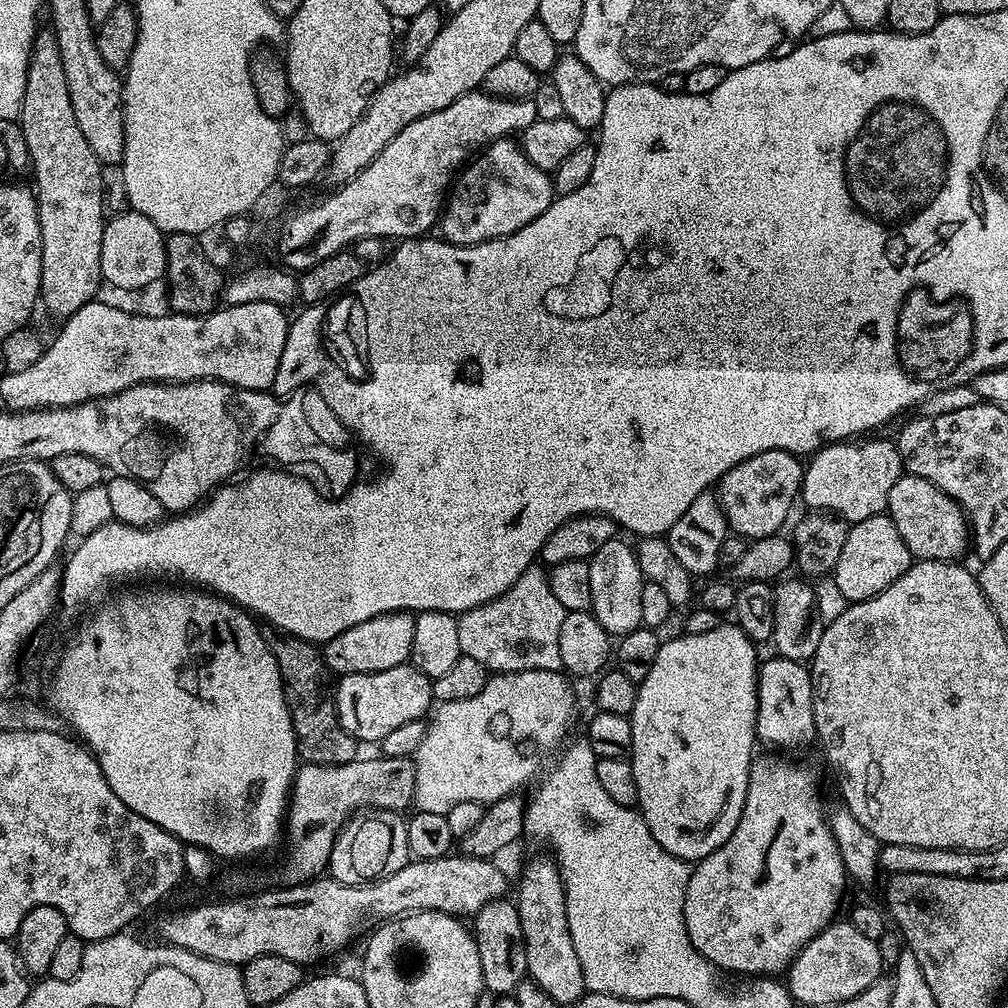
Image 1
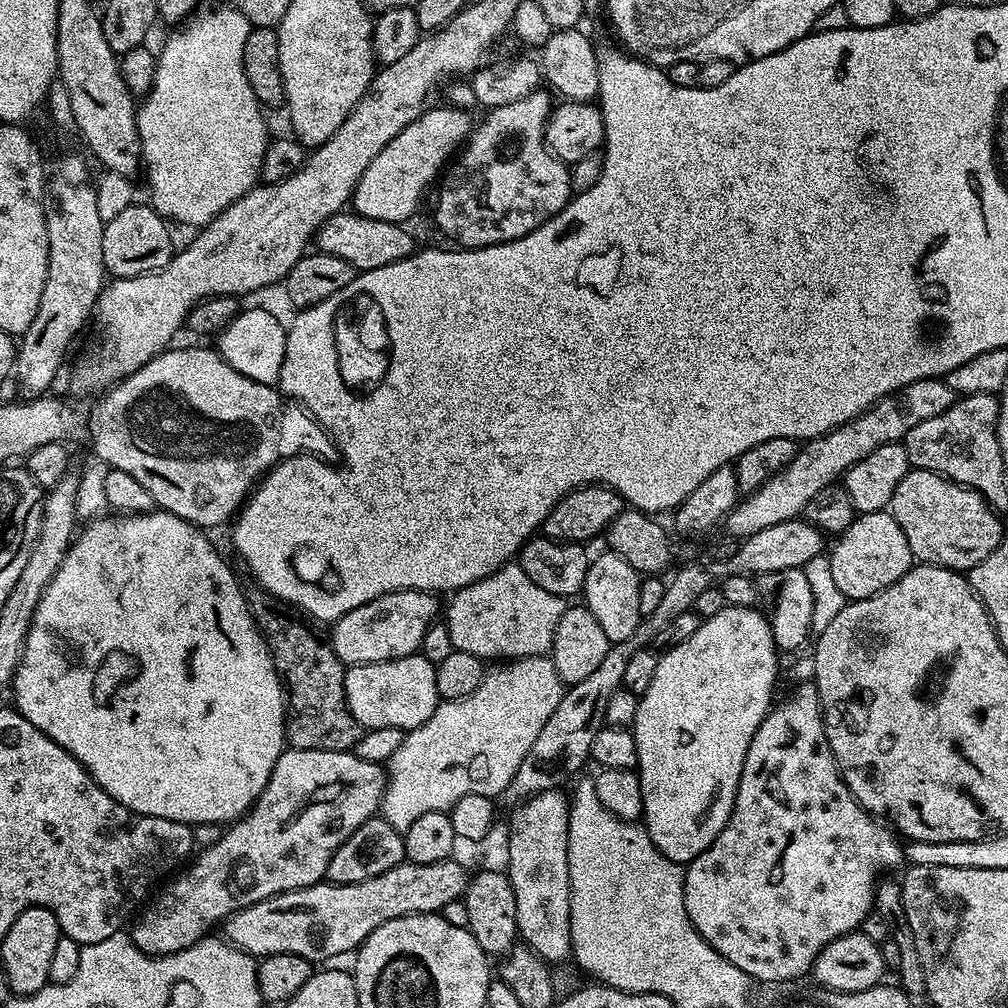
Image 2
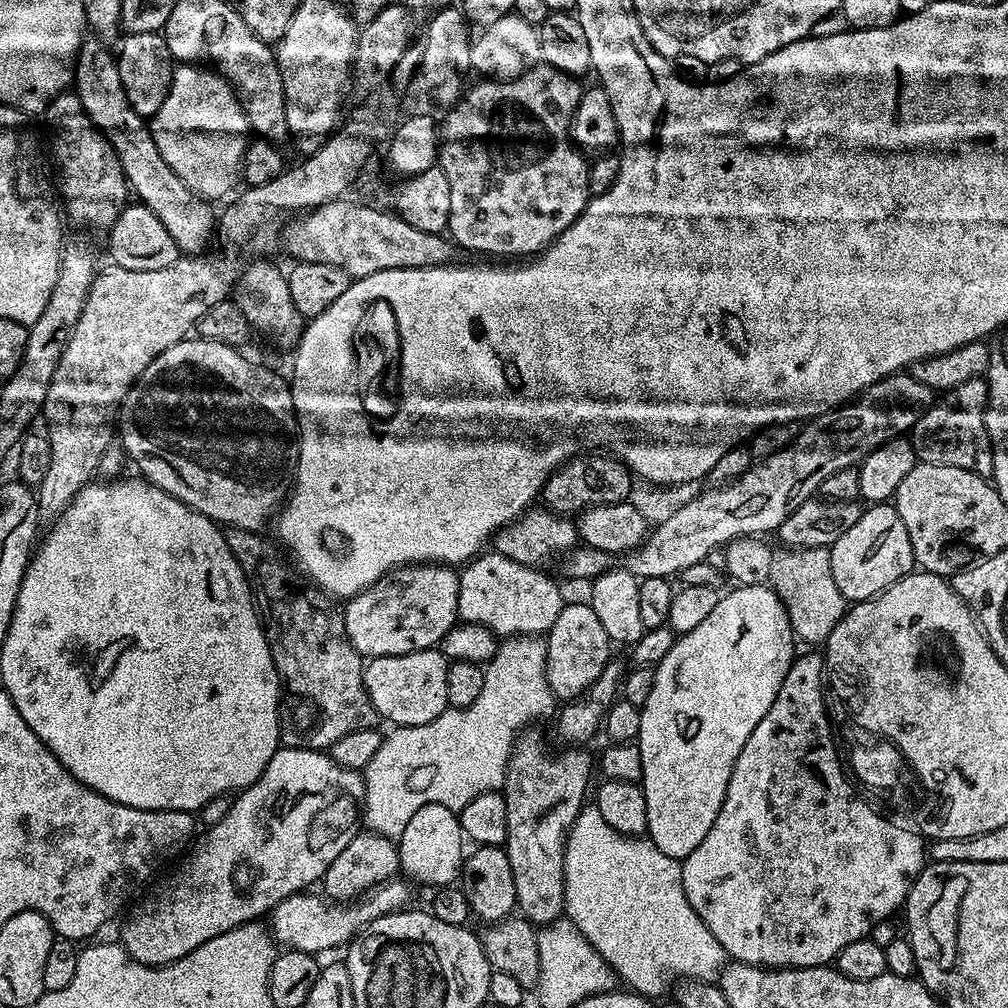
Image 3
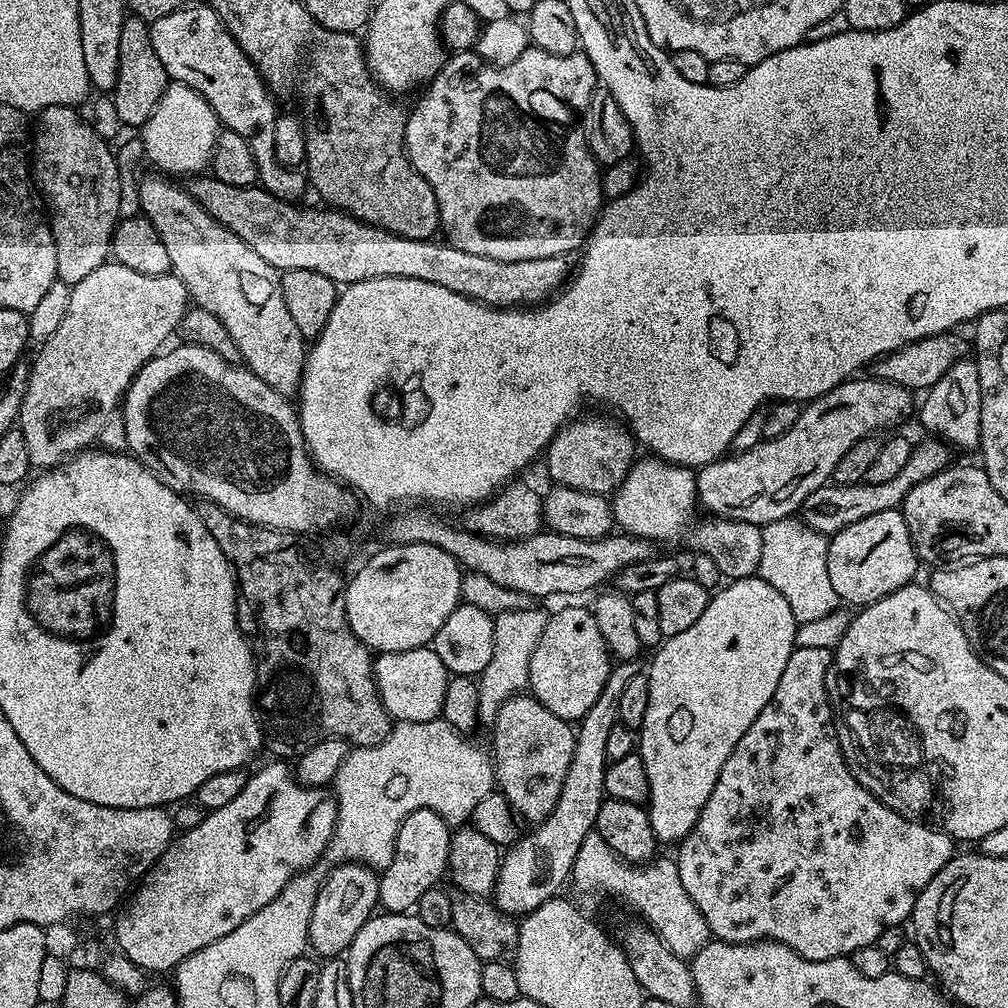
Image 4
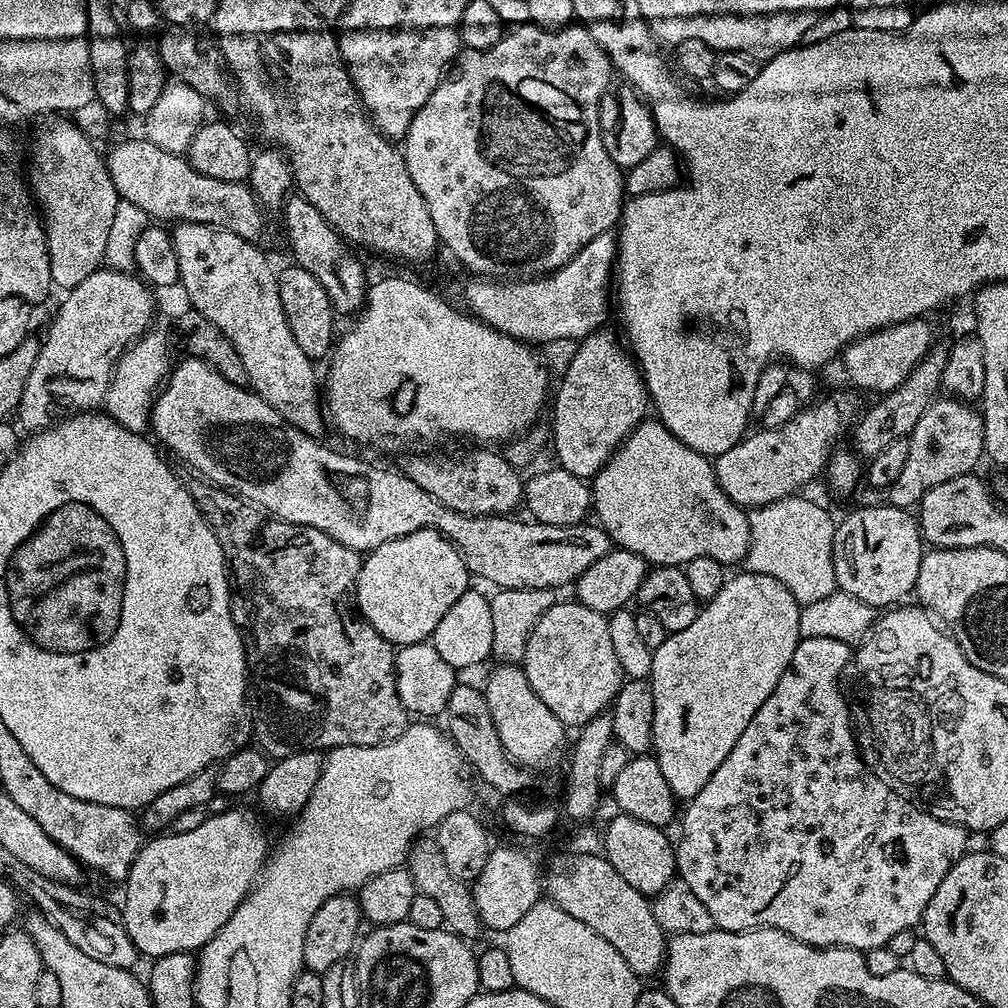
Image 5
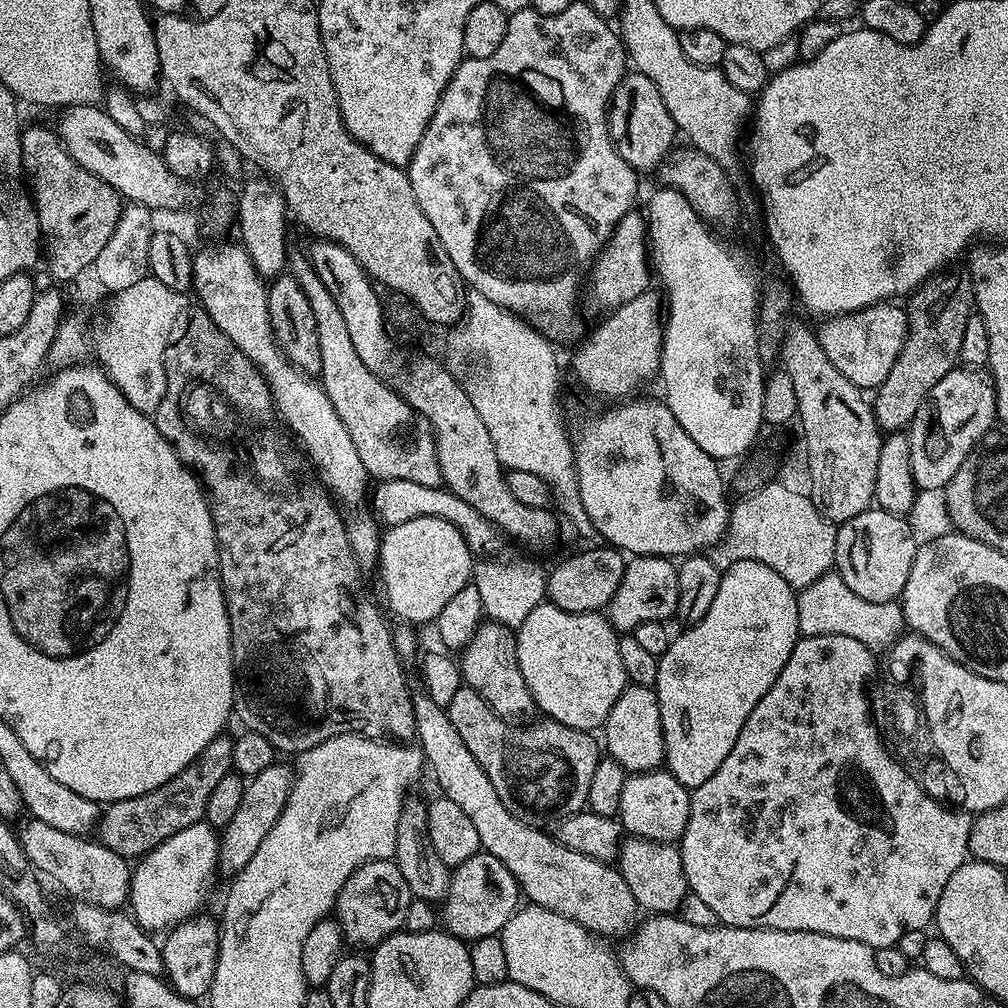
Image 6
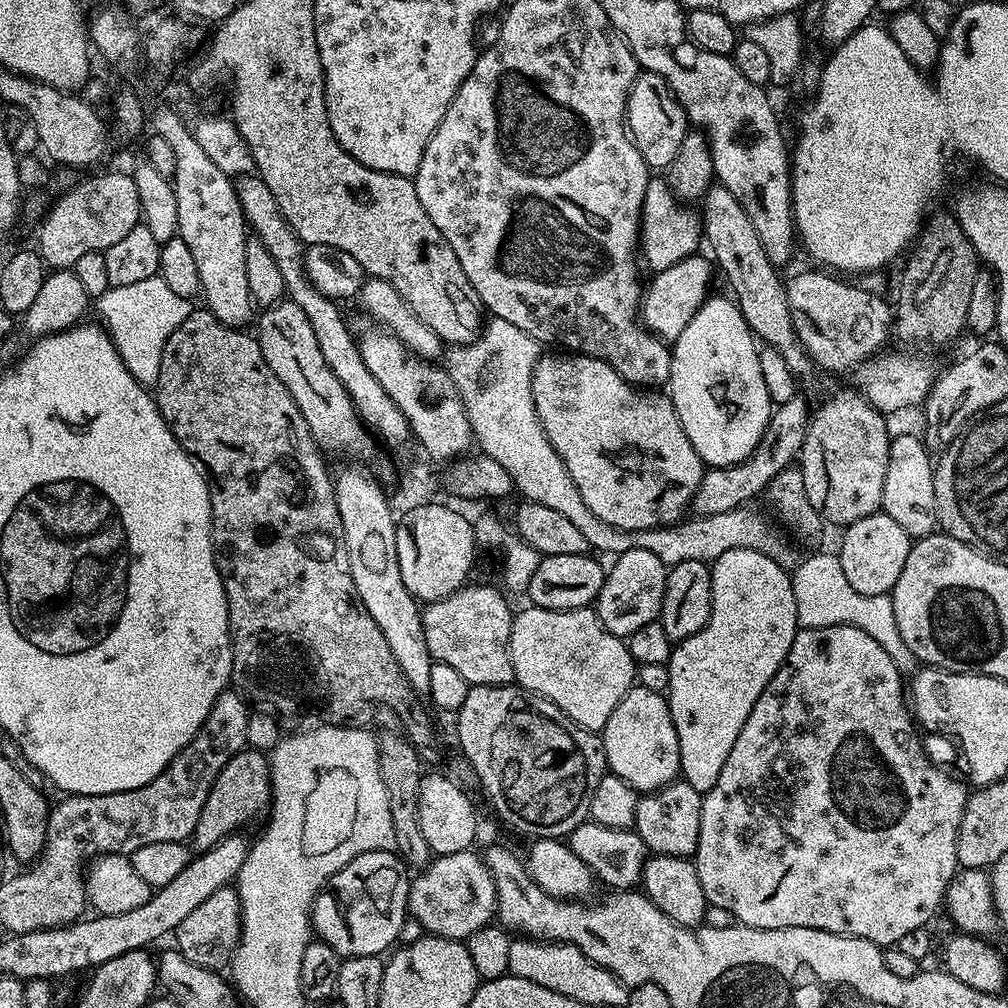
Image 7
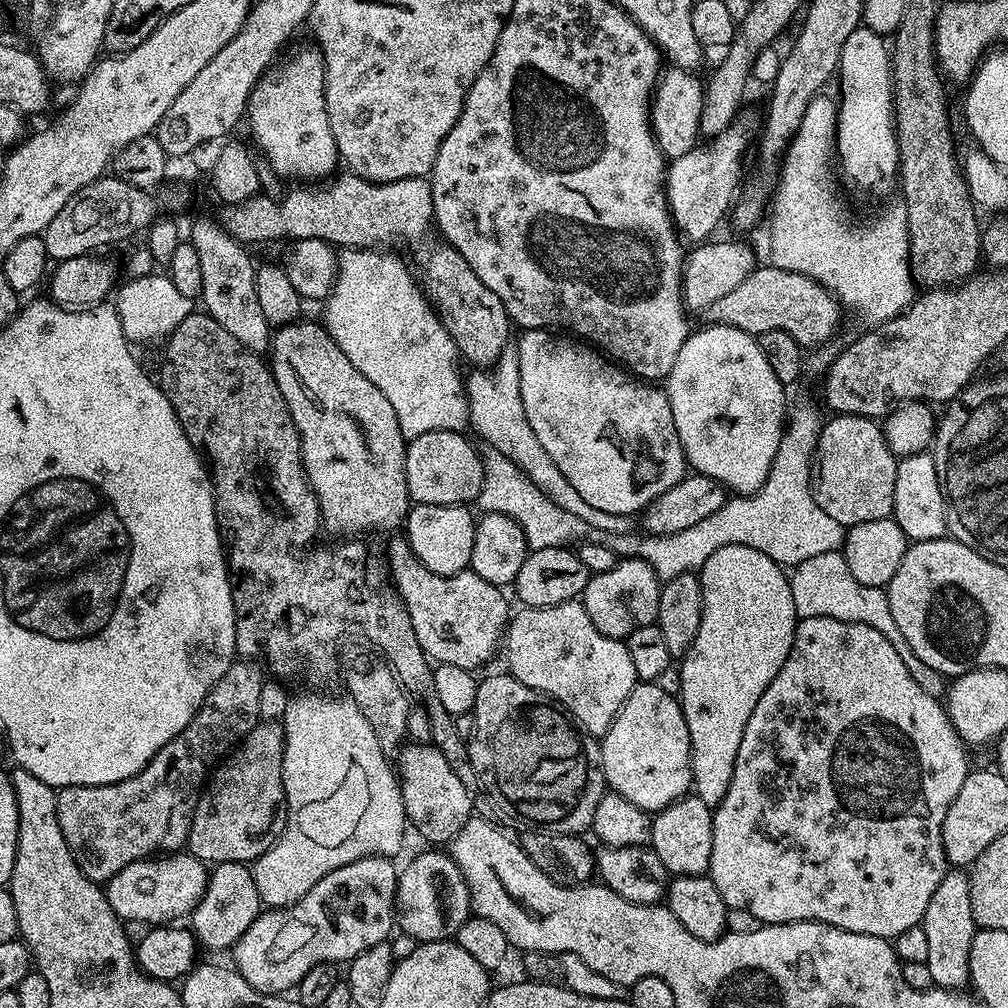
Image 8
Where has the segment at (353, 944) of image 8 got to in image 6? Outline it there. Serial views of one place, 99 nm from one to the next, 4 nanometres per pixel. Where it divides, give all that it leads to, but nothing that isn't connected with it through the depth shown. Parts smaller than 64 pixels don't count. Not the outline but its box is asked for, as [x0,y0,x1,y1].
[334,859,413,950]

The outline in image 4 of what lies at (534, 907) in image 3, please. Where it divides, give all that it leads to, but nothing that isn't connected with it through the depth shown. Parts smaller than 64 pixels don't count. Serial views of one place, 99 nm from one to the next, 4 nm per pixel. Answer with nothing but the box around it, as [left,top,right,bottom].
[490,694,576,826]

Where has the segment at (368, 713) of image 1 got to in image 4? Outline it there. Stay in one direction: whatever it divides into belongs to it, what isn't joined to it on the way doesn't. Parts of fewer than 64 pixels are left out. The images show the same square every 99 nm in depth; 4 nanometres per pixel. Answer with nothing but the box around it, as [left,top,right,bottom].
[372,646,450,722]

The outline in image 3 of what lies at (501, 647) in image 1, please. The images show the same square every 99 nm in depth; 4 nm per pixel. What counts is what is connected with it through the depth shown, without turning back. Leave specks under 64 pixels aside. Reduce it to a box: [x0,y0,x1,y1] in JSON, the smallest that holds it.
[457,550,566,638]

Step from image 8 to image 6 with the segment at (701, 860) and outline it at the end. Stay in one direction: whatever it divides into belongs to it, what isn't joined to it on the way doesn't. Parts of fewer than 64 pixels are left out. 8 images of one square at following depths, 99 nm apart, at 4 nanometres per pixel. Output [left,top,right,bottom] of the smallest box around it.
[618,772,691,844]

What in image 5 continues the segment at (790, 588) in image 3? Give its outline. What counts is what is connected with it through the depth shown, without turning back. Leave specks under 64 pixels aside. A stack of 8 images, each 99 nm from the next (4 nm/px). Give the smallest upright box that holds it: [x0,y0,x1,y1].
[742,494,836,606]

